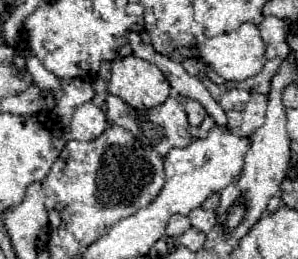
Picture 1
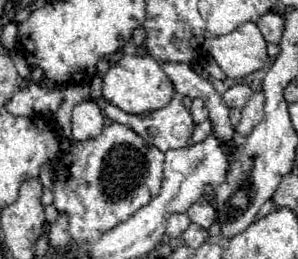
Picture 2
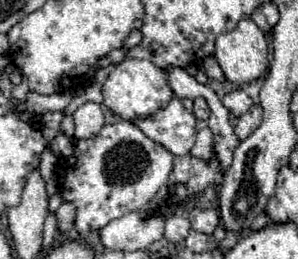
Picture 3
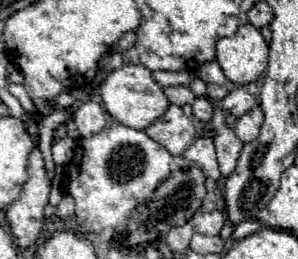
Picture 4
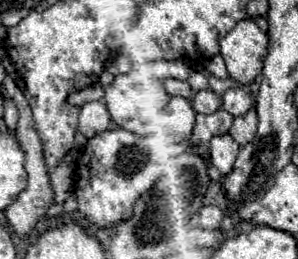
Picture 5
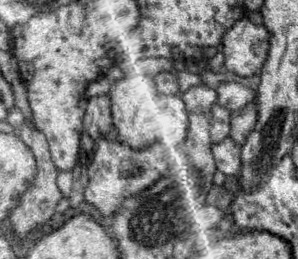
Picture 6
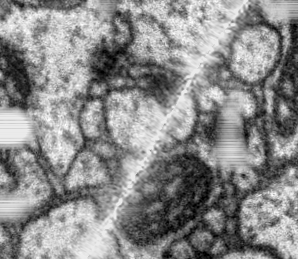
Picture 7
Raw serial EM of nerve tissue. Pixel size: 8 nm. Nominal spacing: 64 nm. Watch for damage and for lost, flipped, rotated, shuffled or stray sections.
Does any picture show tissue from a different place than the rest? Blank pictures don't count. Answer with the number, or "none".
none

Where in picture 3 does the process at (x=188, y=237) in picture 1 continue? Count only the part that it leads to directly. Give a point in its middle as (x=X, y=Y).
(x=195, y=242)

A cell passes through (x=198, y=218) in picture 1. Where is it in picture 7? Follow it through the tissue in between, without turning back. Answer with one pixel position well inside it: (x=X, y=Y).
(x=214, y=219)

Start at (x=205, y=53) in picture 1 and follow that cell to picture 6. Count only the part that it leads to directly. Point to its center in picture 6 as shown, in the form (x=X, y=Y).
(x=246, y=45)

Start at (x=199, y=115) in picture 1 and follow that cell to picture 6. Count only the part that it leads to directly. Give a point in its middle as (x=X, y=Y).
(x=201, y=99)

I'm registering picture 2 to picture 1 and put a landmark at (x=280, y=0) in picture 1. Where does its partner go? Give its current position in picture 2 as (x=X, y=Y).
(x=280, y=2)

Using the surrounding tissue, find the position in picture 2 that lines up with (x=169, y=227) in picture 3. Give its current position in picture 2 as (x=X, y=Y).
(x=170, y=226)

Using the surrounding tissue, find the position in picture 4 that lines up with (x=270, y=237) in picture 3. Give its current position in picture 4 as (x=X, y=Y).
(x=271, y=234)

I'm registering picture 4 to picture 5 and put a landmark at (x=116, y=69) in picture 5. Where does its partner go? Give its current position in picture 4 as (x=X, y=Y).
(x=110, y=67)

